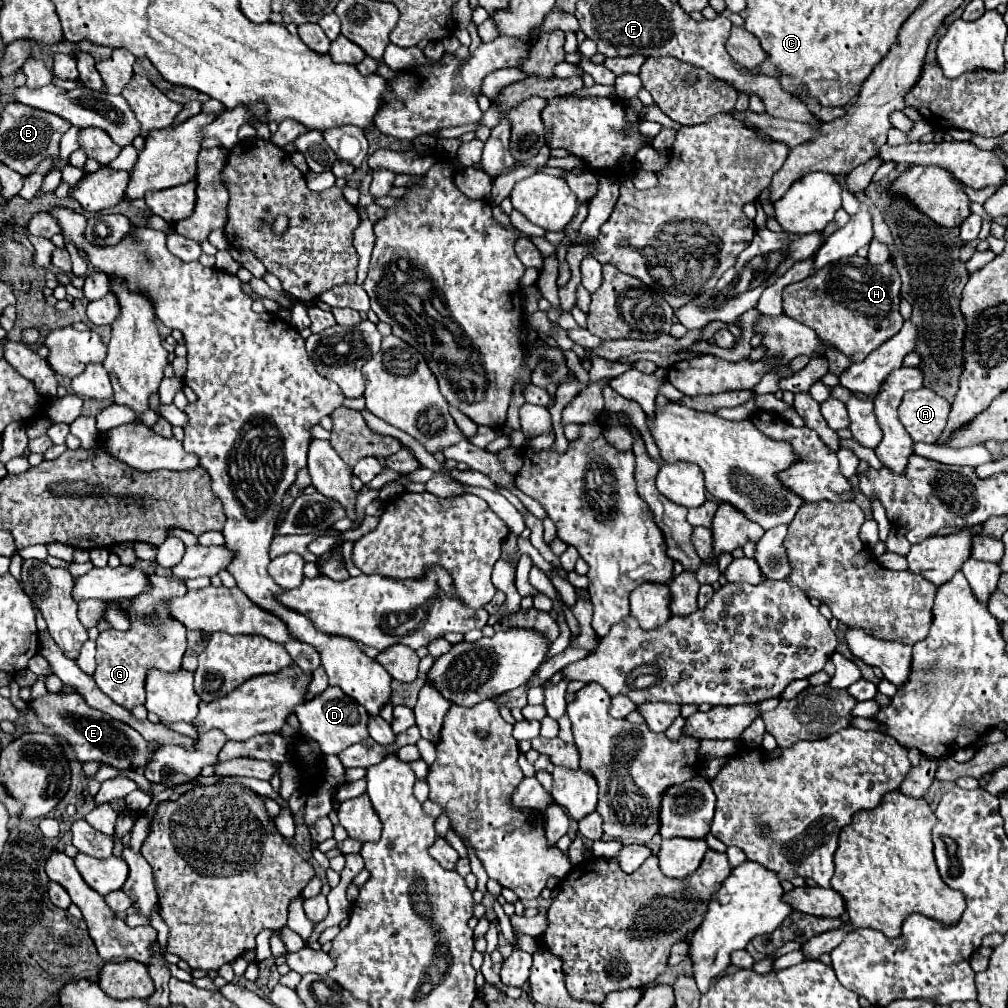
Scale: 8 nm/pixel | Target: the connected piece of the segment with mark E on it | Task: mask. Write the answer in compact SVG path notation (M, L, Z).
M60 692L60 694L44 694L38 698L28 700L30 710L38 718L38 722L44 724L46 730L50 730L54 736L62 738L72 750L74 756L80 762L106 762L116 768L140 768L146 766L150 760L148 742L142 738L140 732L130 728L128 724L122 724L120 720L114 720L112 716L106 716L104 712L98 712L94 708L88 708L86 700L78 696L78 692Z

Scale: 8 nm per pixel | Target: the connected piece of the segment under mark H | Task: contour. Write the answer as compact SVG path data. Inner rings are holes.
M850 256L818 270L814 276L784 288L784 314L810 326L840 352L860 362L882 342L900 332L904 318L898 312L900 276L890 262L872 266L866 258Z

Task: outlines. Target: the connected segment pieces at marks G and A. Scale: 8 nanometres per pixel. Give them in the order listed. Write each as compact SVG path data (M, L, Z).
M152 576L150 578L150 590L142 592L142 596L132 598L134 604L134 616L128 616L130 628L126 632L120 630L104 630L100 632L96 640L96 672L94 680L96 686L110 696L116 704L122 708L132 710L134 706L140 706L146 702L146 676L150 668L158 668L162 672L176 672L182 666L182 656L186 652L186 626L178 624L166 612L166 604L170 598L178 598L186 594L186 586L178 578L164 578L164 576Z
M928 388L906 392L898 408L900 422L914 442L928 442L940 438L946 428L950 404Z

